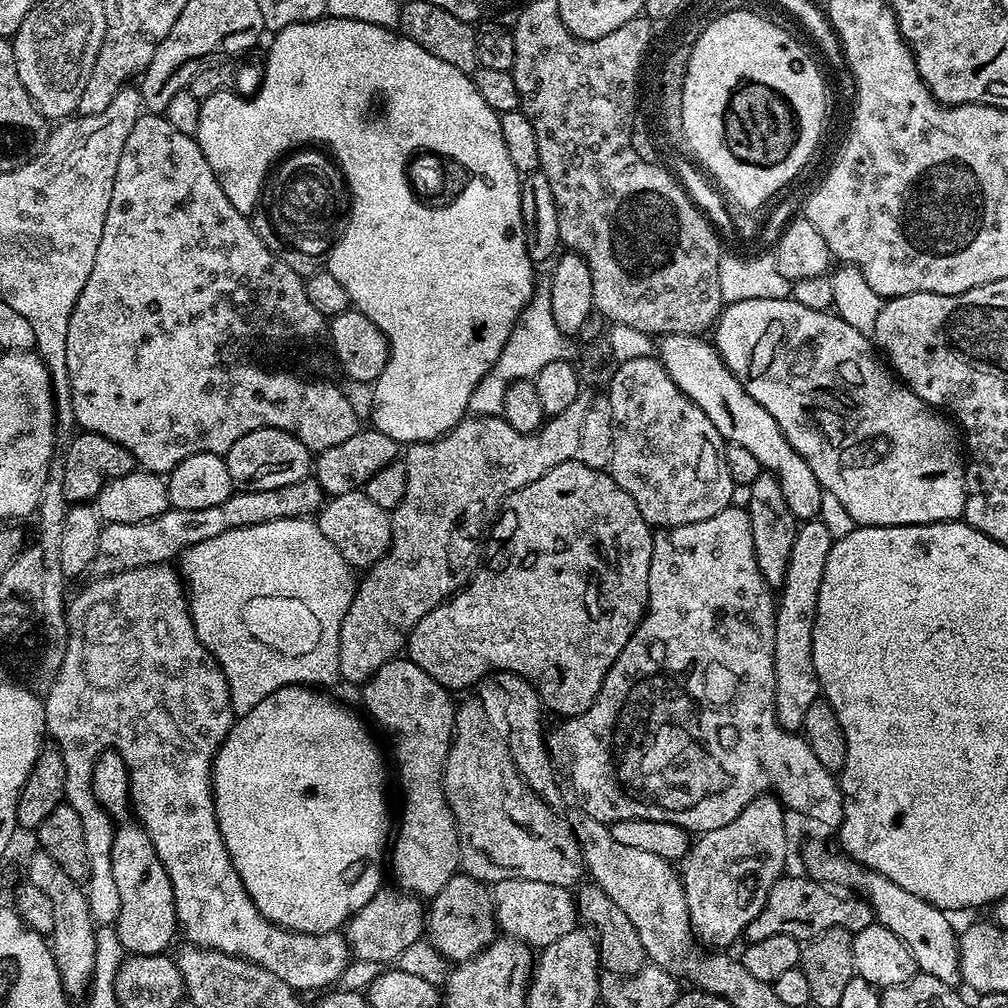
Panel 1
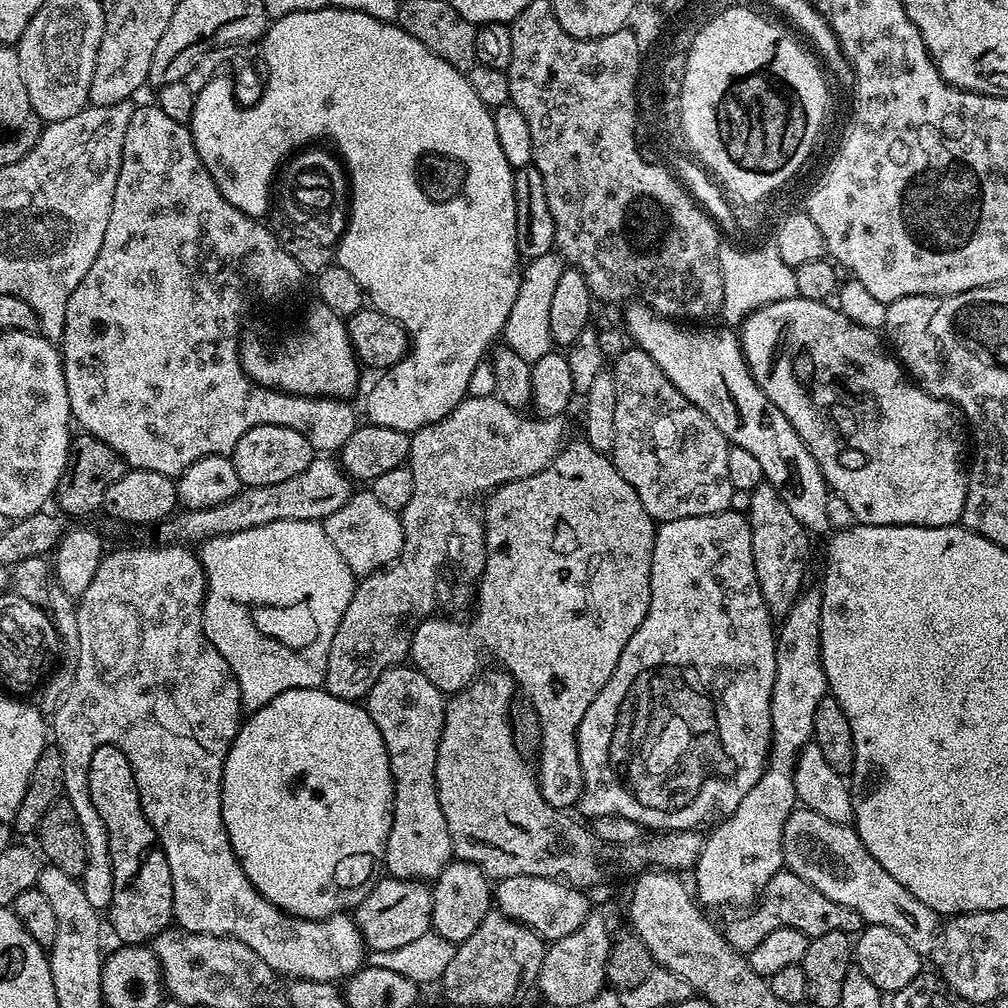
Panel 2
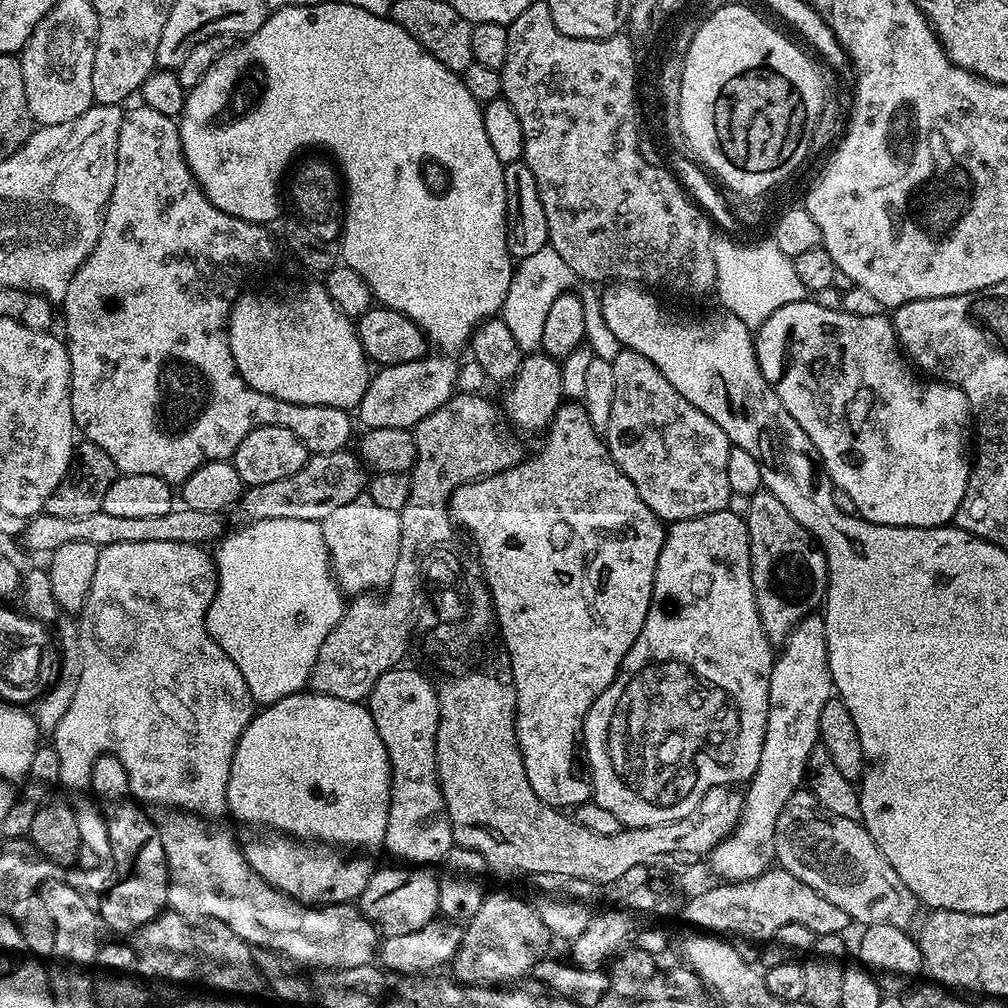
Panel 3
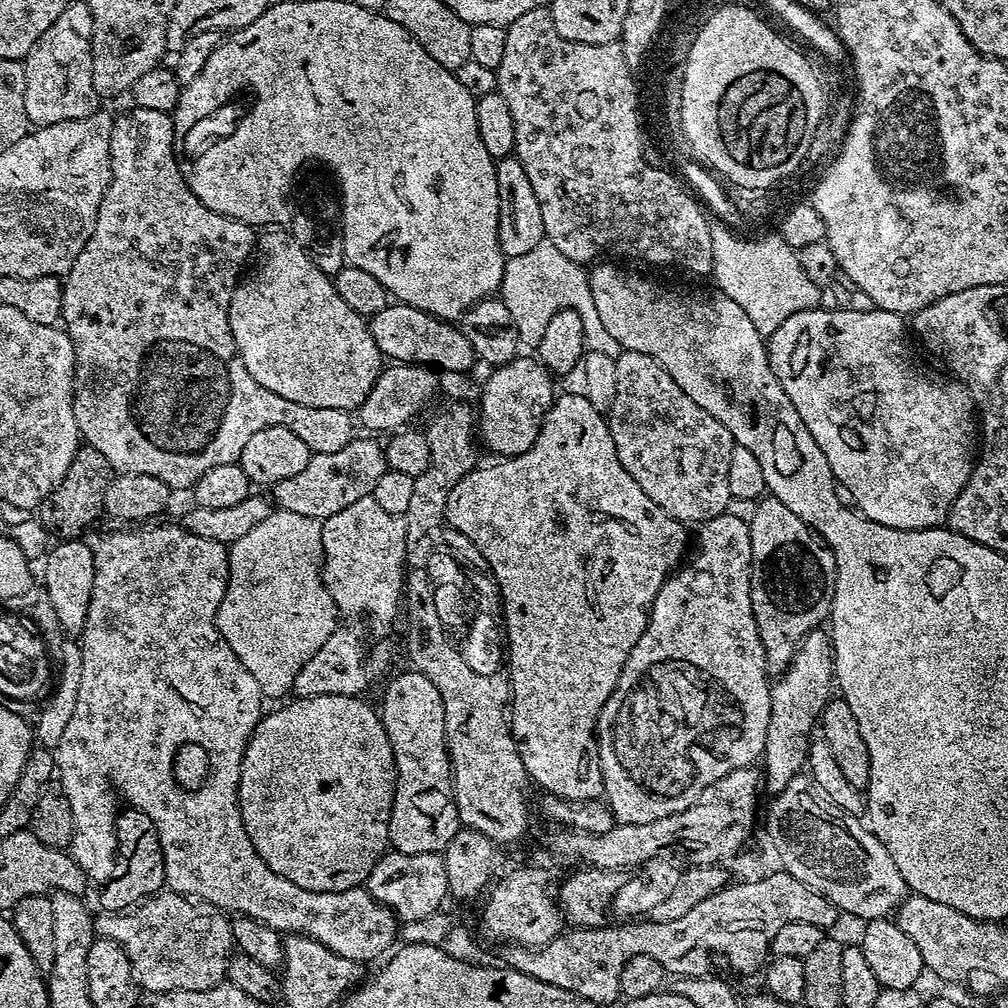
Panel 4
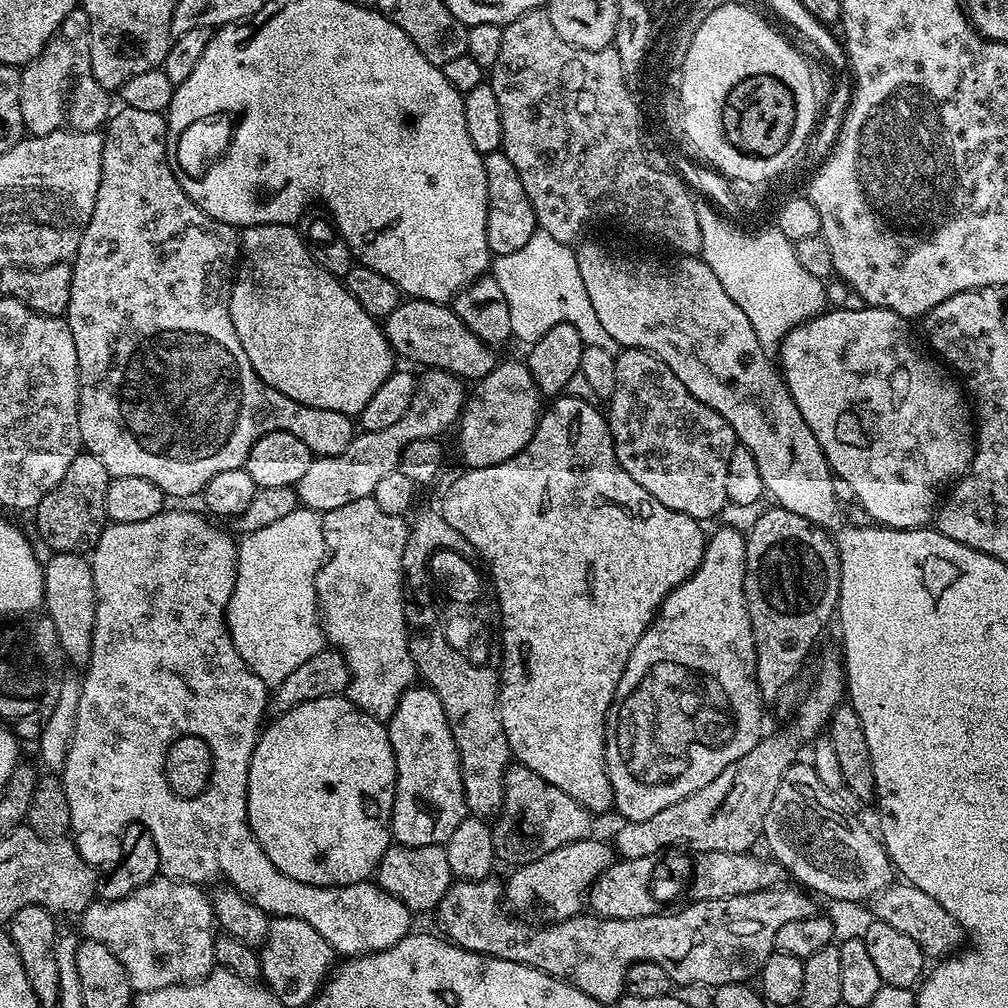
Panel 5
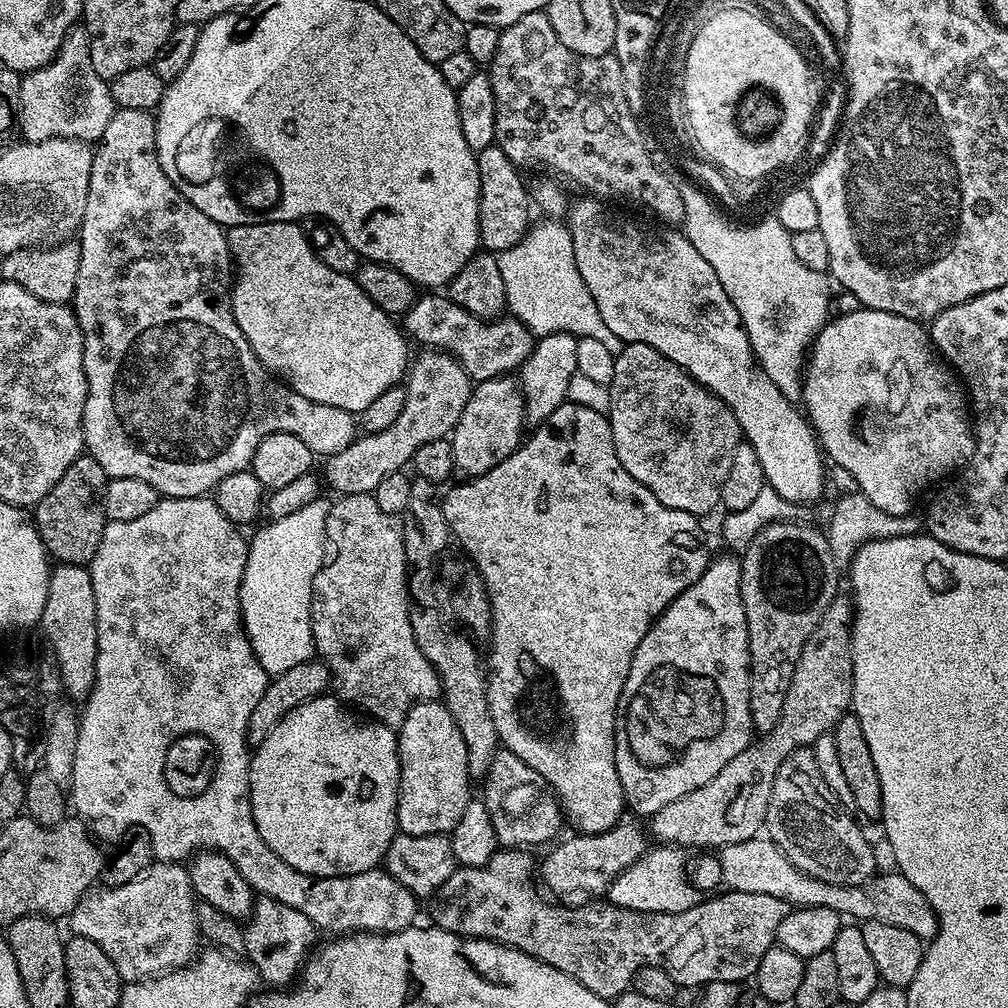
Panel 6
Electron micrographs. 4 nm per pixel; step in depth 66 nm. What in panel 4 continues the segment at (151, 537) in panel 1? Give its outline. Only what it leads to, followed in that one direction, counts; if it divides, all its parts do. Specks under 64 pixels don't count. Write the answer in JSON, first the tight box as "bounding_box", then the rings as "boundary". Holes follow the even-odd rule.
{"bounding_box":[270,439,388,522],"boundary":[[[353,439],[342,446],[342,450],[334,450],[334,454],[312,454],[307,465],[298,474],[271,486],[270,500],[281,512],[302,514],[306,518],[322,522],[338,514],[338,510],[346,510],[346,506],[358,502],[358,498],[373,495],[384,472],[388,471],[383,443],[377,446],[376,452],[356,452],[356,441]]]}

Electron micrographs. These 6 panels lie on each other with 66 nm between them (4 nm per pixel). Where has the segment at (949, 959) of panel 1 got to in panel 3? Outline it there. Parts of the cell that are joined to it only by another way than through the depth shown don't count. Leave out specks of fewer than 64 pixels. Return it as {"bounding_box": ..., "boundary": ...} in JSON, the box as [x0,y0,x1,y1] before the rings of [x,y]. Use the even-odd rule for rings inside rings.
{"bounding_box":[774,790,918,930],"boundary":[[[811,790],[796,792],[778,814],[778,824],[774,830],[774,843],[776,843],[776,860],[779,867],[784,868],[794,878],[806,882],[822,898],[834,902],[841,910],[846,910],[849,921],[860,923],[860,926],[870,924],[885,924],[886,926],[898,926],[905,930],[911,929],[917,923],[916,908],[918,901],[910,886],[898,878],[894,866],[886,862],[886,854],[878,850],[874,838],[858,820],[842,820],[825,812],[824,807],[818,802],[818,798]]]}

